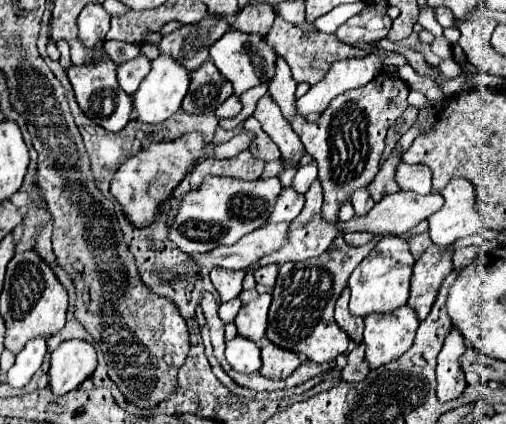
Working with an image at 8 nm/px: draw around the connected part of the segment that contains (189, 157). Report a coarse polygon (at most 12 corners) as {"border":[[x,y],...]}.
{"border":[[201,133],[149,145],[119,167],[111,193],[133,225],[195,167]]}

